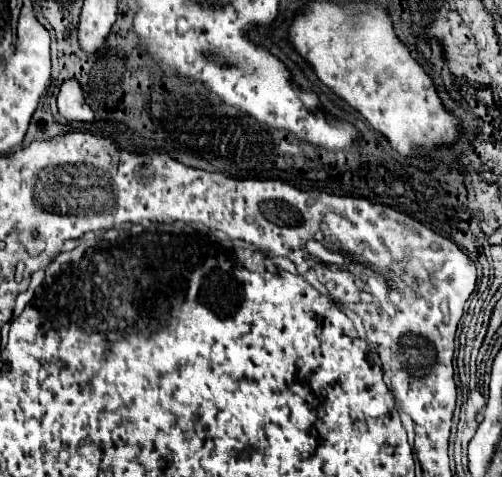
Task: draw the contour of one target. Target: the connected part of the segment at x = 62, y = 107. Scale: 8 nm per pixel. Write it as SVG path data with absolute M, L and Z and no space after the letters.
M75 78L63 82L63 86L59 90L59 96L57 96L57 106L59 106L59 114L67 122L93 122L93 110L85 104L81 86Z

